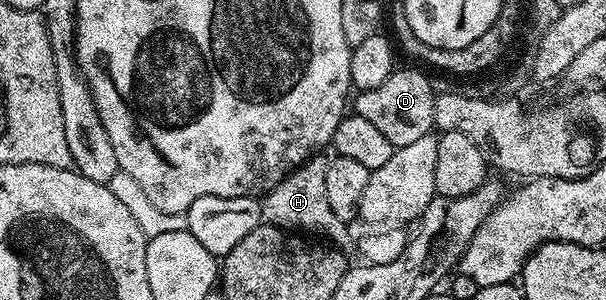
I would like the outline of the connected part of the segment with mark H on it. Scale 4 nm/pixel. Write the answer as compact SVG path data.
M312 154L299 168L286 174L280 183L269 193L262 196L261 218L264 224L279 226L286 231L308 233L307 231L323 231L329 234L328 240L342 253L352 254L357 247L352 226L335 215L328 206L327 167L330 160L324 154Z

